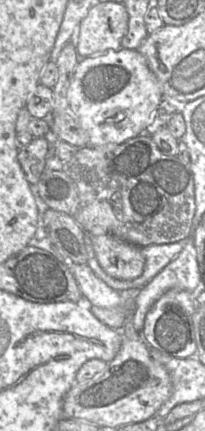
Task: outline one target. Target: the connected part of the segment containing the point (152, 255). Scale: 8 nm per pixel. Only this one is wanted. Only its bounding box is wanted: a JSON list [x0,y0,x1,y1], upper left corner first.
[84,233,186,291]

